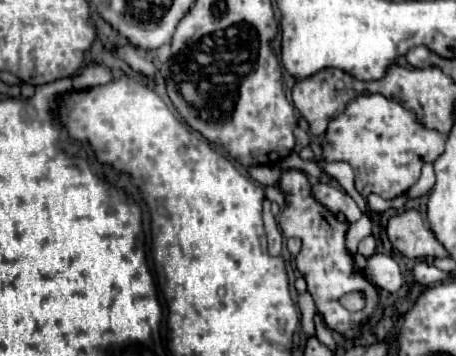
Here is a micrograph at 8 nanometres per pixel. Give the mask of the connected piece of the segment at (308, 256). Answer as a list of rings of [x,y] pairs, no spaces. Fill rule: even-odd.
[[[290,169],[282,172],[279,181],[279,190],[287,196],[289,206],[279,216],[279,226],[285,236],[297,236],[301,238],[303,246],[301,252],[295,256],[297,268],[305,274],[307,290],[313,294],[319,314],[323,316],[325,324],[331,330],[337,330],[345,336],[355,336],[359,324],[377,308],[379,294],[375,286],[363,276],[351,274],[351,254],[345,248],[345,234],[349,230],[349,224],[341,224],[333,214],[329,214],[319,202],[315,202],[311,194],[311,186],[307,182],[304,172]],[[349,292],[363,292],[365,294],[365,308],[359,312],[349,312],[339,304],[339,298]]]

